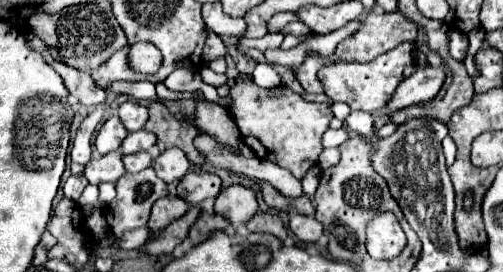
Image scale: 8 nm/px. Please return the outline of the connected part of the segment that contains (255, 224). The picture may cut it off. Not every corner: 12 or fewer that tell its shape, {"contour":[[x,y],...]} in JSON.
{"contour":[[257,214],[249,220],[249,232],[269,232],[285,240],[287,230],[277,216]]}

